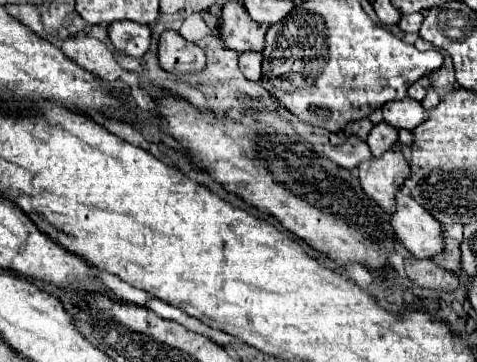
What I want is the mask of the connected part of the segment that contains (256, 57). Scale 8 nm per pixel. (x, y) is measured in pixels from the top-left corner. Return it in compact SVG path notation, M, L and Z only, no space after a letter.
M262 52L240 54L240 70L248 80L258 82L262 78Z

